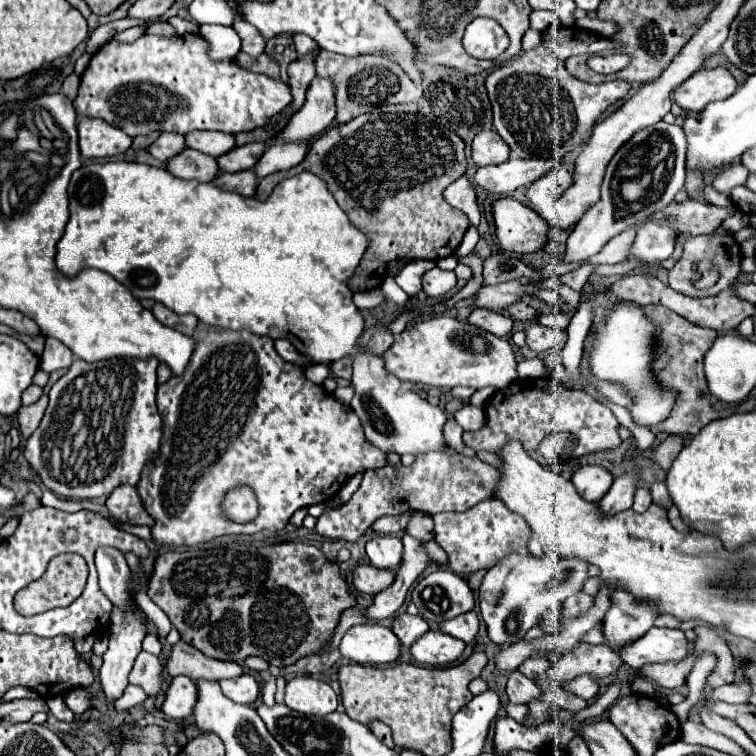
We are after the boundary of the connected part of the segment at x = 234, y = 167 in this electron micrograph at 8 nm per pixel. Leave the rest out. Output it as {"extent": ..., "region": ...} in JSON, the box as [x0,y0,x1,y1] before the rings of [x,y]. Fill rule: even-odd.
{"extent":[218,142,266,172],"region":[[[254,142],[246,146],[236,146],[230,152],[222,154],[218,158],[218,168],[220,172],[240,172],[240,170],[250,170],[266,150],[266,144]]]}

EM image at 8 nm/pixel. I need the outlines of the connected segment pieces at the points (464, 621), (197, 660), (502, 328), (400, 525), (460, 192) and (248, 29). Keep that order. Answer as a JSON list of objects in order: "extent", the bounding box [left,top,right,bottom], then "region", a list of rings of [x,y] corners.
[{"extent":[440,612,480,644],"region":[[[466,612],[462,616],[440,622],[440,630],[454,636],[454,638],[460,638],[460,640],[464,640],[468,644],[468,642],[474,640],[474,636],[478,632],[478,624],[480,624],[478,616],[474,612]]]},{"extent":[166,640,246,682],"region":[[[182,640],[172,648],[166,668],[172,676],[188,676],[194,682],[236,678],[246,672],[244,666],[238,662],[222,662],[222,660],[202,656],[202,652],[198,652],[196,648],[192,648]]]},{"extent":[468,308,512,336],"region":[[[474,308],[468,322],[496,336],[508,336],[512,330],[512,318],[488,308]]]},{"extent":[372,512,414,534],"region":[[[402,512],[398,516],[382,516],[372,528],[378,534],[396,534],[400,530],[406,530],[412,516],[414,516],[414,512]]]},{"extent":[444,176,480,226],"region":[[[462,176],[456,182],[452,182],[444,190],[444,200],[448,204],[456,204],[456,208],[468,216],[470,224],[478,226],[478,222],[480,222],[480,210],[476,206],[476,192],[474,192],[474,188],[472,188],[468,178]]]},{"extent":[232,20,266,58],"region":[[[234,20],[232,26],[242,40],[242,52],[246,52],[252,58],[258,58],[266,46],[266,40],[262,38],[262,34],[252,24],[246,24],[244,20]]]}]

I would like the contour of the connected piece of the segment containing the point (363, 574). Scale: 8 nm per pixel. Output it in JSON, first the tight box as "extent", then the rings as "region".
{"extent":[354,566,394,594],"region":[[[358,566],[354,570],[354,588],[360,594],[378,594],[386,590],[394,582],[394,574],[390,570],[380,570],[374,566]]]}

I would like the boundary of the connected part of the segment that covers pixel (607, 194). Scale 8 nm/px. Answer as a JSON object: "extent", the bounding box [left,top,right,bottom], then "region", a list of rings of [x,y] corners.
{"extent":[564,120,686,262],"region":[[[660,120],[650,128],[638,130],[638,134],[634,134],[632,140],[628,140],[608,162],[602,180],[602,196],[584,212],[584,216],[578,220],[572,234],[568,236],[564,262],[588,260],[622,230],[634,226],[636,222],[644,222],[648,216],[664,210],[684,186],[684,162],[686,138],[680,126]]]}

